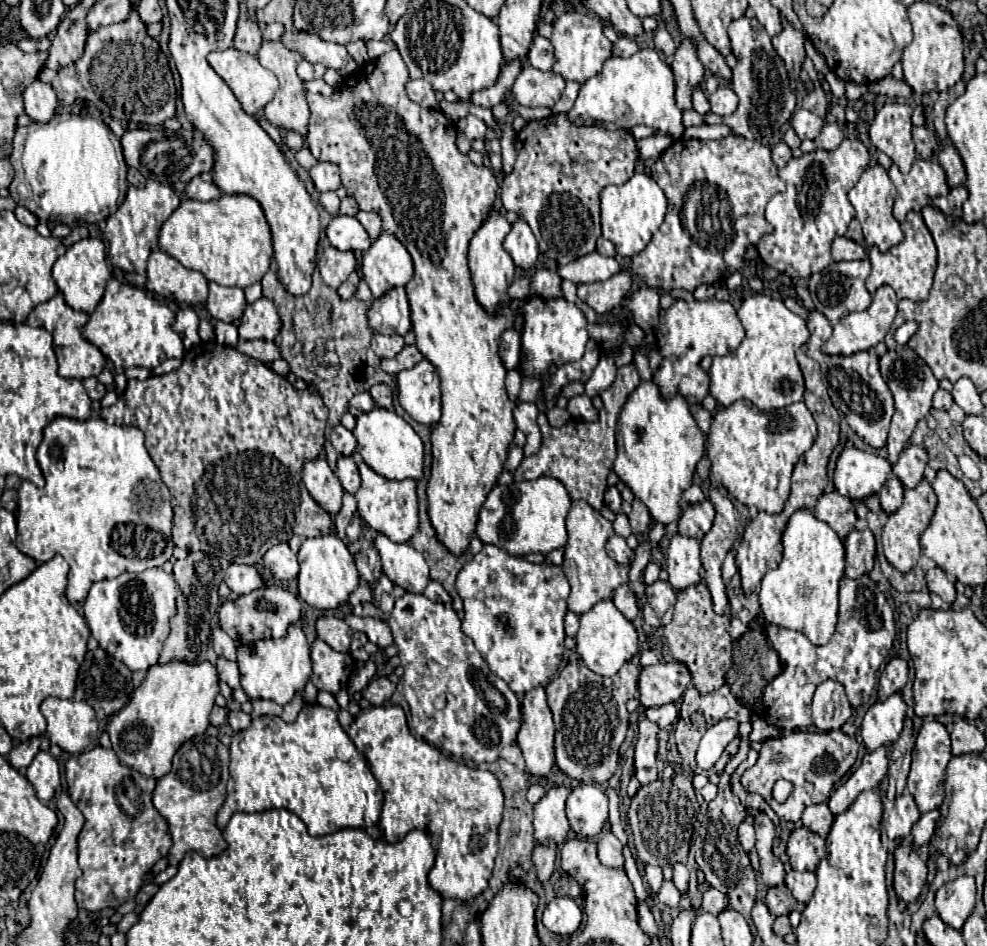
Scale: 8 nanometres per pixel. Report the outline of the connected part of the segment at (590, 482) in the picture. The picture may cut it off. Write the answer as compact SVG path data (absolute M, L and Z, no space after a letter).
M634 364L620 366L616 382L600 394L604 402L604 410L600 414L598 422L568 422L560 428L552 428L546 420L546 414L538 414L538 426L542 430L542 446L540 452L524 458L520 466L514 472L514 480L536 480L540 476L550 476L560 480L568 494L574 500L586 500L594 510L600 510L604 506L604 490L606 490L606 476L612 470L614 458L616 458L616 420L620 414L622 404L626 402L628 394L640 384L640 376L636 372Z

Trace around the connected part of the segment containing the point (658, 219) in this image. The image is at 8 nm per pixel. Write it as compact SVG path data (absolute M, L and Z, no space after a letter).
M634 174L622 186L606 186L600 194L600 212L602 212L602 236L616 246L616 254L622 258L632 258L640 254L650 242L652 234L664 220L666 214L666 196L660 186L646 174Z

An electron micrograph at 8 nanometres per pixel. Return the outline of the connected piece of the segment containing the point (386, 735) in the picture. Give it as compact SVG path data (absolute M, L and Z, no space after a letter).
M372 706L364 710L352 726L348 728L348 736L356 744L356 748L364 754L370 764L374 778L378 780L384 792L384 808L380 814L380 830L386 842L400 842L410 830L422 830L434 838L436 846L436 864L430 870L430 888L434 888L442 898L472 902L478 894L482 894L492 876L494 858L498 852L498 826L502 822L504 796L502 788L492 772L468 768L462 762L446 758L438 748L430 746L424 740L418 740L410 734L406 724L406 714L400 706Z

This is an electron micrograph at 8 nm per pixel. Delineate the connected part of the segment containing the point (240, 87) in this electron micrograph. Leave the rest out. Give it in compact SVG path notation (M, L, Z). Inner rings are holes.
M228 48L228 50L222 50L222 52L210 52L208 54L208 64L230 86L230 90L234 92L234 96L238 98L238 102L242 104L246 114L256 114L260 108L264 108L272 100L272 96L278 88L276 76L270 70L266 70L258 62L256 56L252 56L248 52L240 52L236 48Z

